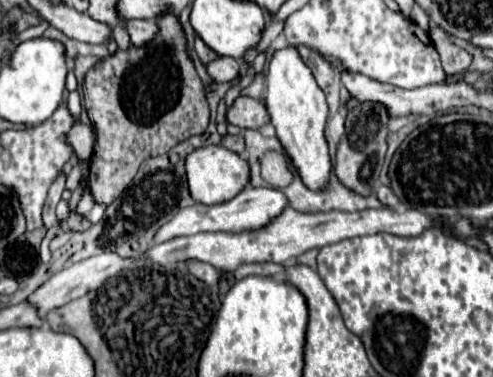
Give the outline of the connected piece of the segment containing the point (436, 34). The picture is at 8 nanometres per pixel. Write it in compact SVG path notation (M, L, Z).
M433 27L429 37L441 55L441 63L443 63L443 69L447 75L459 75L459 73L467 71L467 67L471 65L471 55L467 51L459 49L457 45L449 43L447 33L443 29Z

